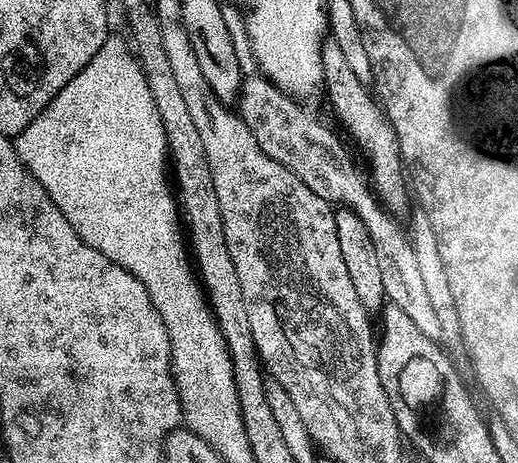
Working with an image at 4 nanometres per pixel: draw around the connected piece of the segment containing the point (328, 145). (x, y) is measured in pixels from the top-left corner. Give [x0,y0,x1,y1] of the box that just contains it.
[236,75,442,342]

